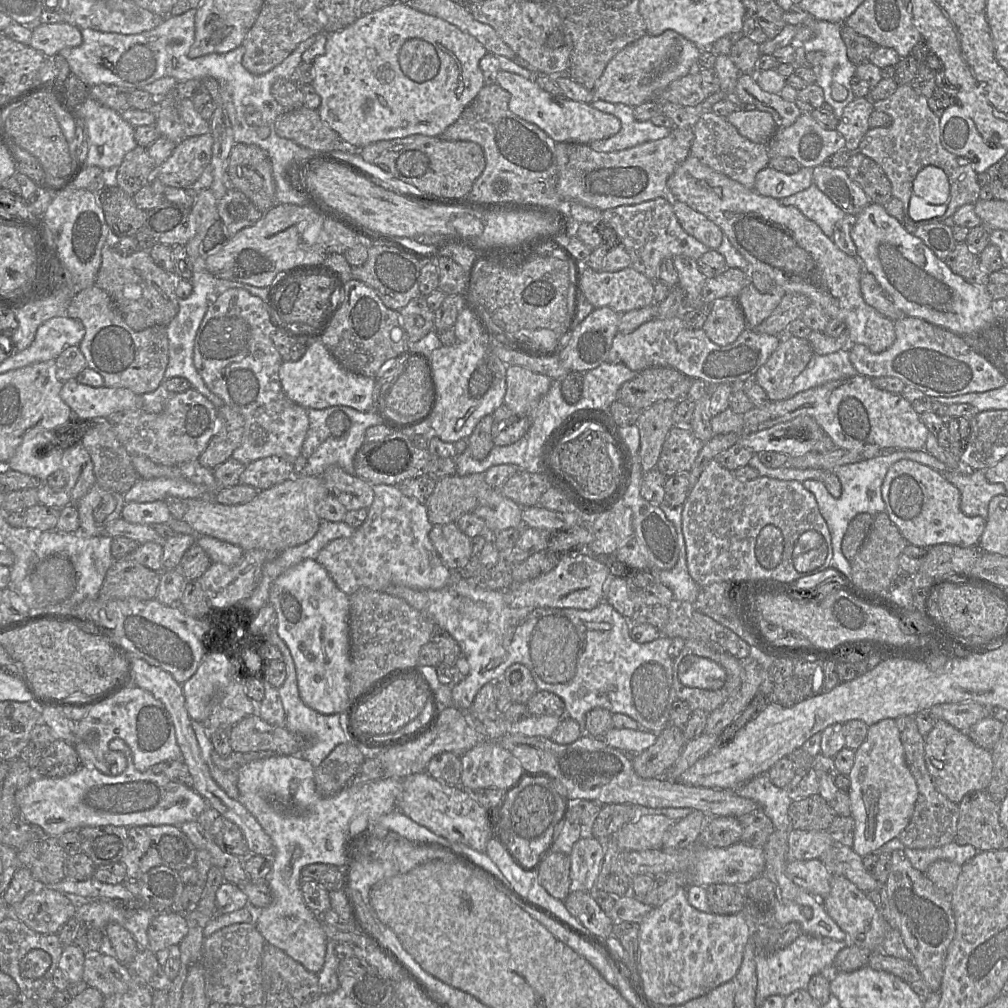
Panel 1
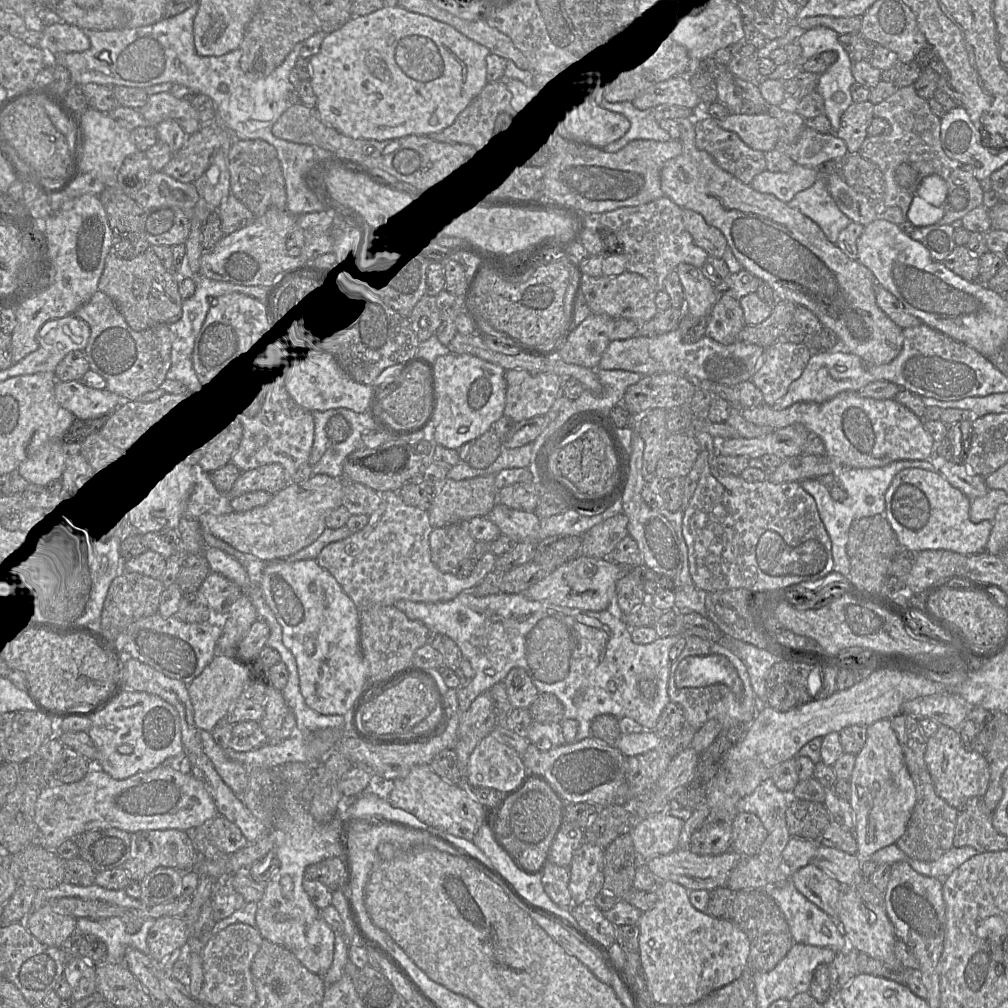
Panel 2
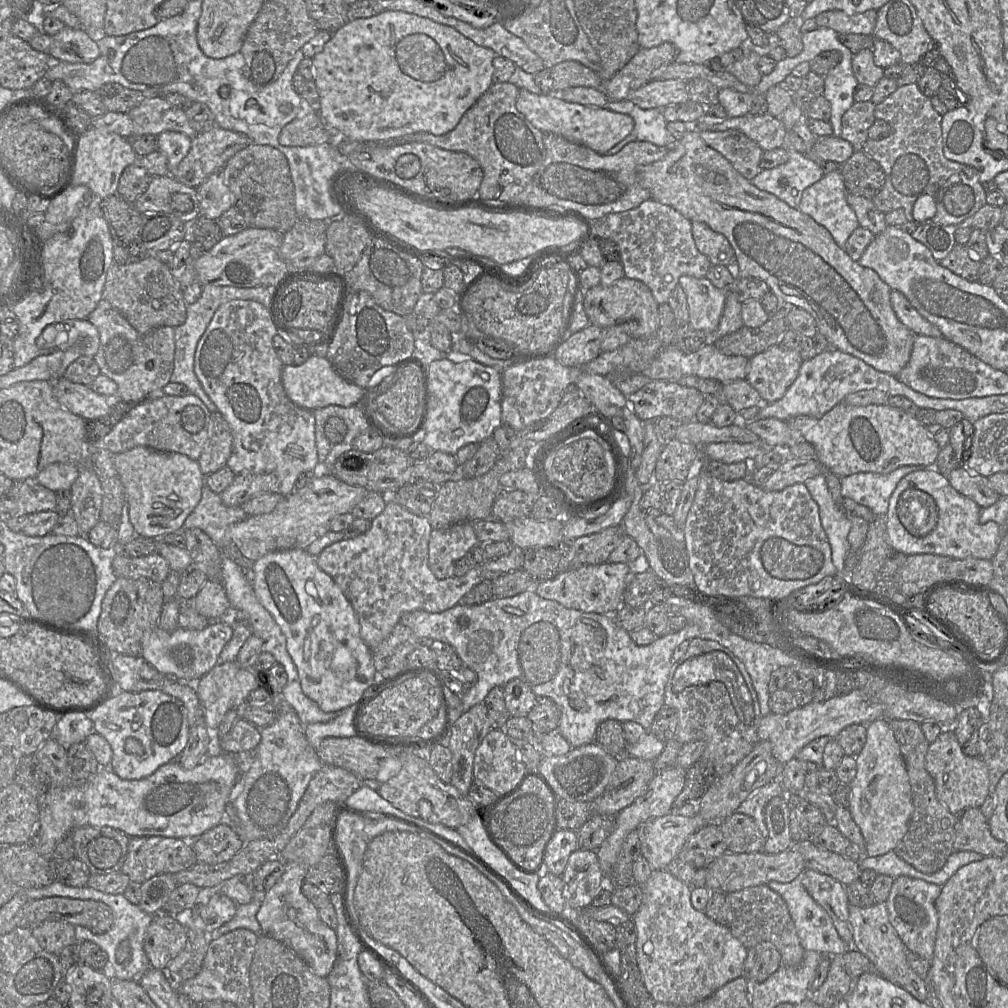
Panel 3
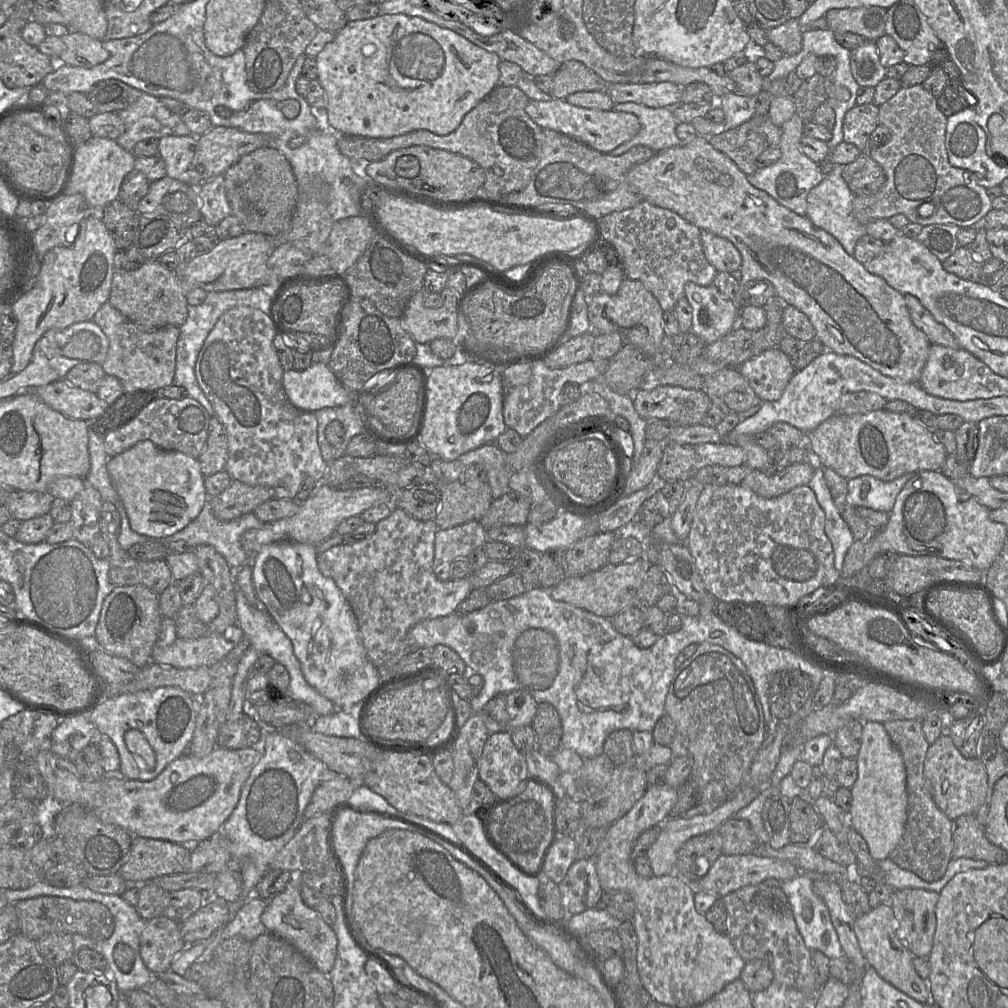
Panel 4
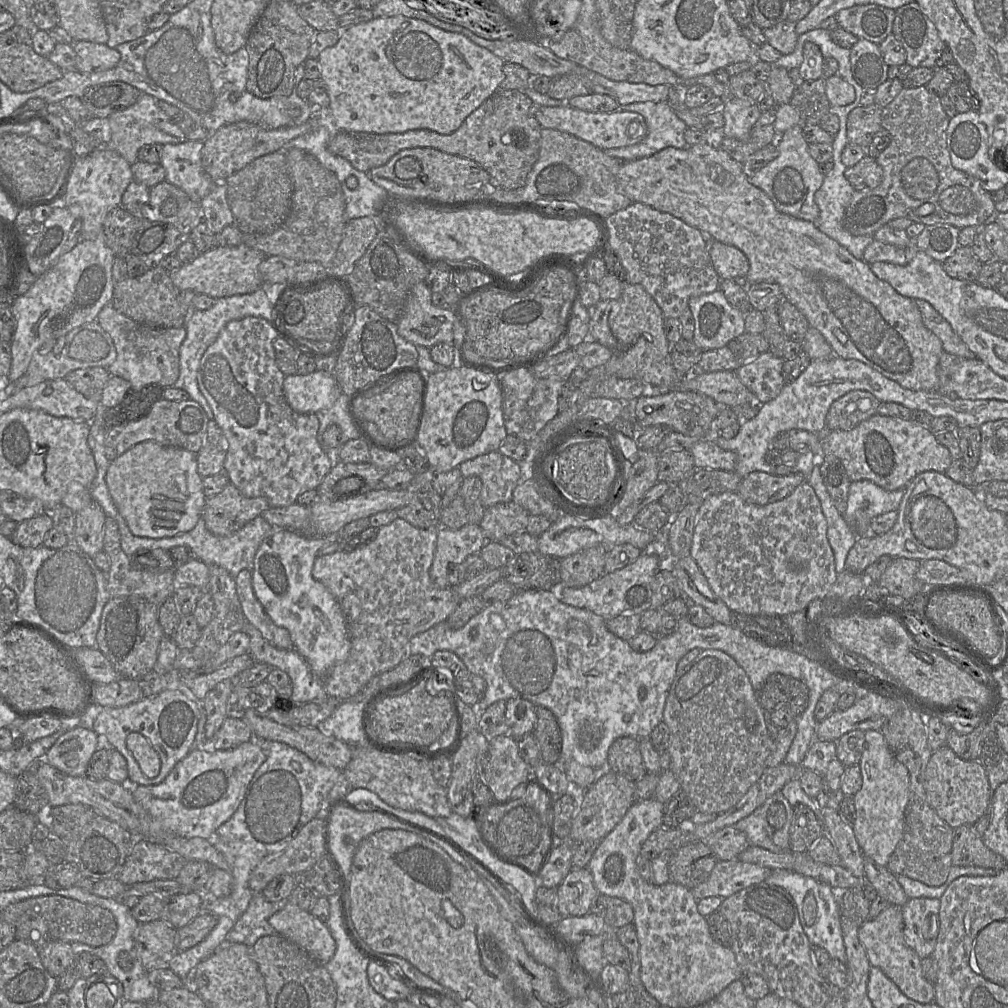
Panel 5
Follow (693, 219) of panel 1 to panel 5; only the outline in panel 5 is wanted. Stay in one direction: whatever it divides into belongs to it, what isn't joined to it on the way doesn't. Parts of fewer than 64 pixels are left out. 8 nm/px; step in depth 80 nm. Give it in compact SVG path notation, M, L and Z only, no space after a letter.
M714 239L708 241L708 253L711 263L721 279L734 279L746 276L749 261L738 248Z

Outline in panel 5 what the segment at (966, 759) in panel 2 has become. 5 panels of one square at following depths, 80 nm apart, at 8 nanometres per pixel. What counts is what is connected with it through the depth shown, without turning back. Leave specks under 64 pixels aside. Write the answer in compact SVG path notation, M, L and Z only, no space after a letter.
M944 745L933 751L924 774L927 801L938 816L952 828L974 825L988 808L990 785L984 767L978 761L967 761Z

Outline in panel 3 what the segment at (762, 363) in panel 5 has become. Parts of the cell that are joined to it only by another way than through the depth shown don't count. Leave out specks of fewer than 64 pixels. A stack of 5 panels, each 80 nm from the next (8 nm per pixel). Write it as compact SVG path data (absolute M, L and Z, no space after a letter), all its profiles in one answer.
M778 344L750 359L745 379L758 391L763 404L773 403L781 399L796 380L802 363L803 360L798 349L787 349Z

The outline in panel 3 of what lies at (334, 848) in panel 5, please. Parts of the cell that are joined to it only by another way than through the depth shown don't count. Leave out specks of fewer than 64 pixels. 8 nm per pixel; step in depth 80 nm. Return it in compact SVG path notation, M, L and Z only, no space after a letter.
M343 812L340 815L337 824L336 844L346 871L346 887L348 890L353 890L352 896L354 897L365 852L372 839L386 832L406 831L417 834L420 837L431 839L441 846L441 842L427 830L428 829L426 828L410 825L397 820L386 819L383 817L370 818L350 812Z

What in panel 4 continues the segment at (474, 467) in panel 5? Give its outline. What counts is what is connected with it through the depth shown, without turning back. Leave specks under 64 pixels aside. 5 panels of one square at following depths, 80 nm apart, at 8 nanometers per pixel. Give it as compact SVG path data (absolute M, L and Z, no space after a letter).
M495 443L470 450L460 455L458 460L465 468L473 464L483 466L493 499L510 492L509 480L515 471L509 465L509 454L503 452Z

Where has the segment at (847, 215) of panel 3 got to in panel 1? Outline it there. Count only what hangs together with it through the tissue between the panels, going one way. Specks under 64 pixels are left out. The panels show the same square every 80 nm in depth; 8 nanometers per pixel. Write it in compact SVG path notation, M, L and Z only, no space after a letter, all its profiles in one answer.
M814 183L801 192L778 200L785 206L798 208L831 239L835 224L846 215Z

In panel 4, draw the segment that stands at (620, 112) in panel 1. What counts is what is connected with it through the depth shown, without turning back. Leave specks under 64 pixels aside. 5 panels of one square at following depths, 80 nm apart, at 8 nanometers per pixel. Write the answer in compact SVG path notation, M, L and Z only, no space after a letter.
M624 102L614 104L612 110L635 114L641 128L631 140L610 151L608 154L611 156L619 156L637 145L647 146L657 153L682 143L675 133L678 121L672 108L651 108L634 102Z

